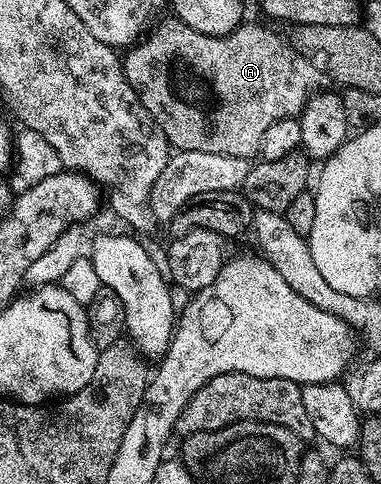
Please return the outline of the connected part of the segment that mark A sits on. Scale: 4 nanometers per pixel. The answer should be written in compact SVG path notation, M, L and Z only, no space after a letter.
M177 18L157 21L125 53L122 60L127 82L136 90L171 146L178 150L208 150L208 154L232 154L254 158L262 151L264 134L272 122L302 115L302 108L319 91L324 77L314 61L296 51L285 35L273 32L265 23L243 22L227 36L210 37L190 29Z

